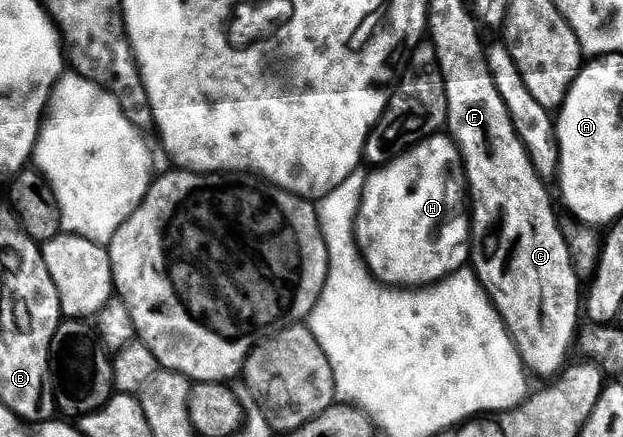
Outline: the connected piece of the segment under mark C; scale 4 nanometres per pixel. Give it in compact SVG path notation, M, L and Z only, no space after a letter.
M511 122L509 127L503 127L499 133L491 133L491 155L461 155L461 164L465 166L465 180L468 192L471 194L471 268L477 274L479 283L483 283L491 303L499 311L526 370L530 374L538 373L541 377L549 377L545 379L556 378L566 366L567 360L565 361L565 359L569 355L569 348L571 350L574 348L575 338L579 333L577 320L583 317L583 283L581 287L582 278L573 265L569 244L561 230L562 222L557 221L557 213L553 210L553 201L549 198L550 186L542 181L541 176L535 171L529 153L523 147L519 135L515 131L514 122Z

